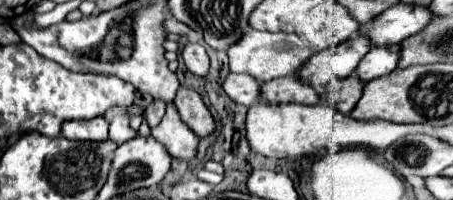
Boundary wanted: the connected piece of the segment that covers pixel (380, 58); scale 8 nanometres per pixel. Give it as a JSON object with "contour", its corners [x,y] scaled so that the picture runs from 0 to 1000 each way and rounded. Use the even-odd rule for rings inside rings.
{"contour":[[[881,215],[876,225],[819,235],[819,255],[801,285],[792,335],[784,345],[784,375],[801,405],[819,405],[828,385],[859,375],[876,335],[881,275],[885,275],[885,225]]]}

